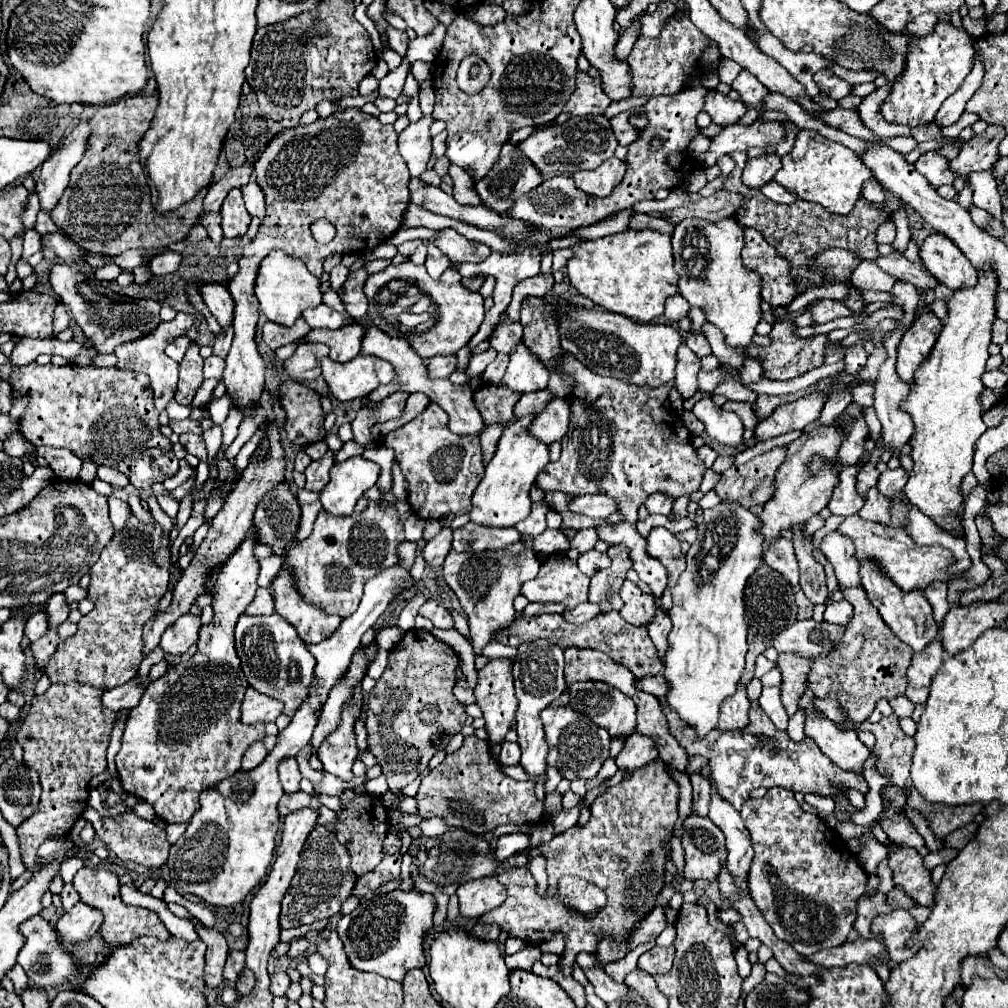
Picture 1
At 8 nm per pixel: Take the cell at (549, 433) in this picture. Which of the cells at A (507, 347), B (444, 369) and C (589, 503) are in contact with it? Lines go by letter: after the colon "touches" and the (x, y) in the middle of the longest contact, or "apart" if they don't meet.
A: apart
B: apart
C: apart

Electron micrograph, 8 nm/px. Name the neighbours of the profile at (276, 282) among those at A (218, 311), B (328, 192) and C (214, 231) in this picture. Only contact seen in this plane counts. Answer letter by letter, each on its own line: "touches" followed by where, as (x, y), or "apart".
A: apart
B: touches (287, 255)
C: apart

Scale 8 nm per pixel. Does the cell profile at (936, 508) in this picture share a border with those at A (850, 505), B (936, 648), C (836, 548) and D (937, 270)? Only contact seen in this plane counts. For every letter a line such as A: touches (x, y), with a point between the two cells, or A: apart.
A: apart
B: apart
C: apart
D: touches (968, 287)

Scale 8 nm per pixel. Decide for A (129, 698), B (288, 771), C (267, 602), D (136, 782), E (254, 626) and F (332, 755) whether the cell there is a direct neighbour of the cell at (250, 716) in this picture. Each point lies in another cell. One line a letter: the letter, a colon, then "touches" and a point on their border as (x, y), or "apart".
A: apart
B: apart
C: apart
D: touches (240, 712)
E: touches (268, 696)
F: apart

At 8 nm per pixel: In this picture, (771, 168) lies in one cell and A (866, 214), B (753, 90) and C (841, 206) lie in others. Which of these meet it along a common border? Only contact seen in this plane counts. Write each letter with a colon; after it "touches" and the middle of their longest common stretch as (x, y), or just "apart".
A: touches (742, 179)
B: apart
C: touches (778, 169)

